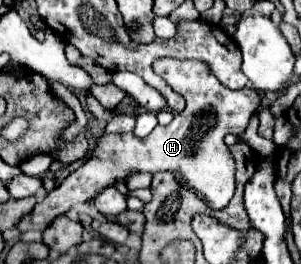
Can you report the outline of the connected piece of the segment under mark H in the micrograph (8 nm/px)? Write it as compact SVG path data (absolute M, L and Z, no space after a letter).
M160 58L154 62L154 70L184 96L186 108L178 112L173 120L165 126L158 124L146 138L128 134L104 134L96 148L90 152L86 162L74 170L60 188L48 192L48 196L34 206L34 210L20 220L18 230L46 230L50 222L62 214L66 214L74 206L82 202L90 202L98 192L106 186L114 186L120 180L126 180L134 172L158 172L168 170L178 176L178 182L188 190L194 190L213 210L226 207L234 196L234 158L230 148L224 144L226 134L242 134L250 116L260 106L260 96L252 88L230 90L222 86L204 66L196 60L174 60Z

